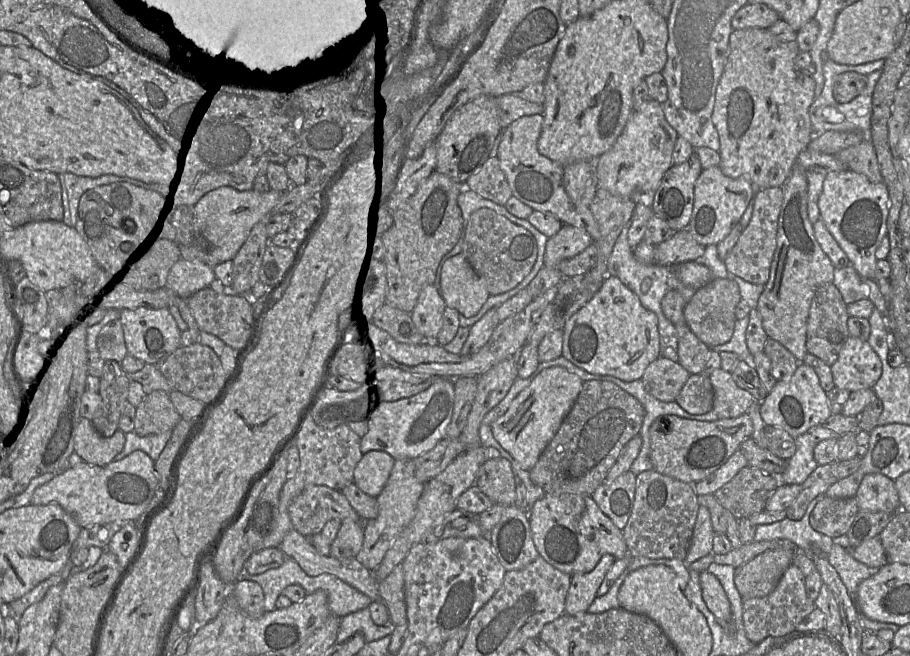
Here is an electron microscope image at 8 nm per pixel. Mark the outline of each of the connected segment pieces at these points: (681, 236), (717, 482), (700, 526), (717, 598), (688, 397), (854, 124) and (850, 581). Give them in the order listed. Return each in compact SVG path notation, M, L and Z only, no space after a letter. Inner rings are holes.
M684 229L655 246L654 262L662 266L676 266L695 261L703 256L705 248L693 238L689 229Z
M740 449L736 450L732 456L711 473L705 479L693 484L695 493L699 495L713 495L719 488L728 483L748 462Z
M700 505L693 529L691 543L684 560L686 565L689 566L696 560L712 552L714 533L711 515L708 508Z
M703 571L699 573L699 582L708 609L727 632L733 632L731 605L719 580L710 572Z
M704 373L690 374L676 402L688 413L701 415L713 410L713 387Z
M829 58L823 62L824 87L820 96L815 98L809 109L814 135L822 134L827 131L855 132L861 134L862 140L870 140L872 94L875 85L881 76L884 62L885 59L879 59L865 64L846 65L838 64ZM844 72L857 72L867 75L867 84L861 94L850 102L841 104L833 97L833 84L835 77Z
M847 534L832 538L835 545L832 546L828 555L829 563L835 568L851 598L855 602L855 597L859 584L879 572L877 567L869 567L856 560L848 551L851 546Z

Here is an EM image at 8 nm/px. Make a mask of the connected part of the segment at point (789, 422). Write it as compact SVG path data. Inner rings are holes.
M800 362L789 380L777 381L766 398L760 402L760 414L766 425L776 426L788 432L795 439L815 426L821 426L832 414L827 393L821 387L812 367Z

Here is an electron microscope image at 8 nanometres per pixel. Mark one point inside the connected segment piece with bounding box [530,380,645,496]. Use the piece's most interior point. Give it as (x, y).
(604, 418)

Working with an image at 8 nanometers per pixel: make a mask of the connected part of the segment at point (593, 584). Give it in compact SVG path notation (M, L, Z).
M605 554L596 567L587 573L574 573L566 596L565 613L575 615L588 611L596 598L598 589L616 558Z

